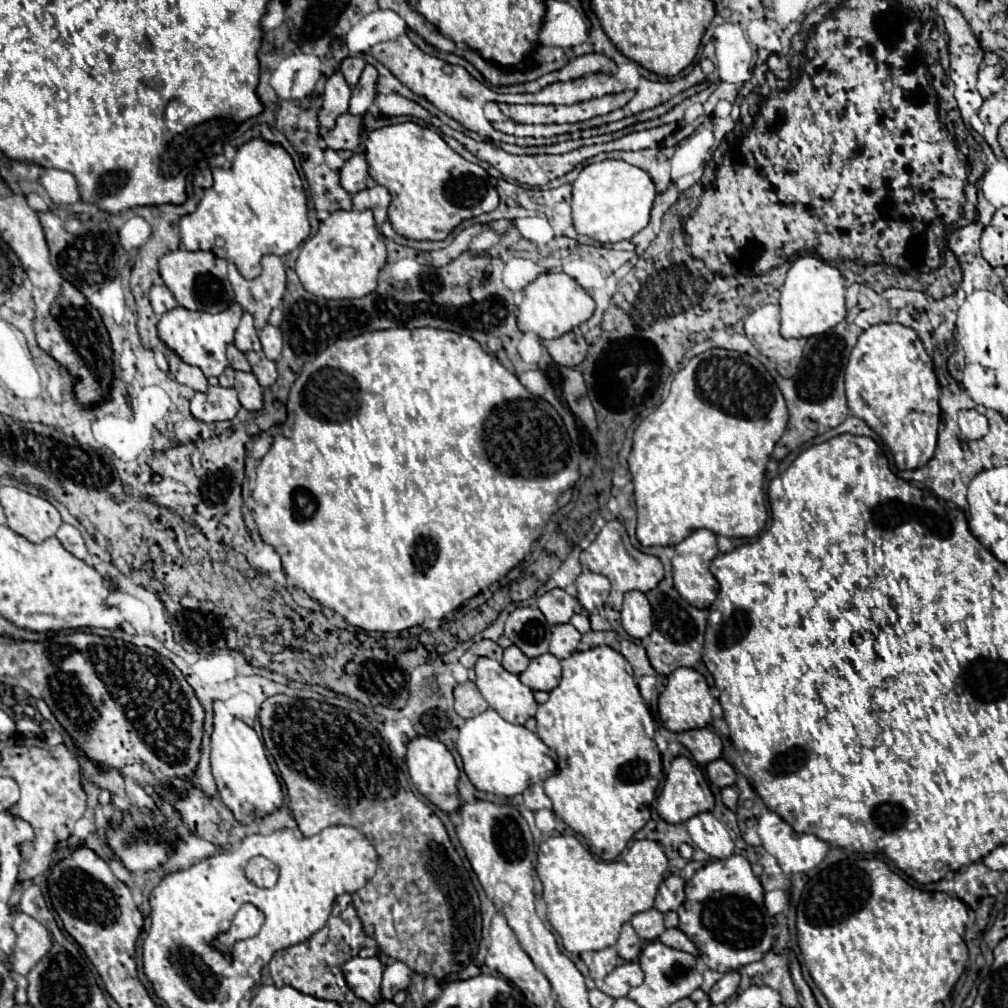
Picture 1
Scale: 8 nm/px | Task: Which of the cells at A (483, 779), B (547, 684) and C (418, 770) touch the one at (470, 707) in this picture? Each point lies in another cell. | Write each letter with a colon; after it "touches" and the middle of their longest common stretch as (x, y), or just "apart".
A: touches (475, 716)
B: apart
C: apart

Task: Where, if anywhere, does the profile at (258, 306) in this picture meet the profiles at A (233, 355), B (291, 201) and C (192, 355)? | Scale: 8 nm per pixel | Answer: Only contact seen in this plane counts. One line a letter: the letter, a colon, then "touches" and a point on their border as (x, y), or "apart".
A: apart
B: touches (260, 266)
C: touches (239, 304)

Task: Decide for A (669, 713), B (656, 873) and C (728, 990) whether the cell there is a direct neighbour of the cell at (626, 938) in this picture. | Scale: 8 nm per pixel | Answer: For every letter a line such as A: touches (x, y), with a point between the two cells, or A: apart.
A: apart
B: touches (619, 936)
C: apart

